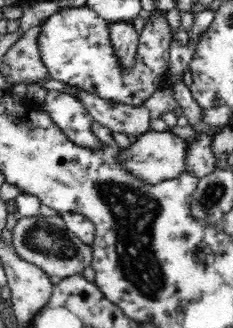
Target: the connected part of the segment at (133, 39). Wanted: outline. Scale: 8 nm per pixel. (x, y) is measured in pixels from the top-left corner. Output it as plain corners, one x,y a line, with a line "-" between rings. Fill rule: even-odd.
111,22
109,23
109,35
114,53
120,61
120,67
131,67
134,64
139,43
139,34
133,23

